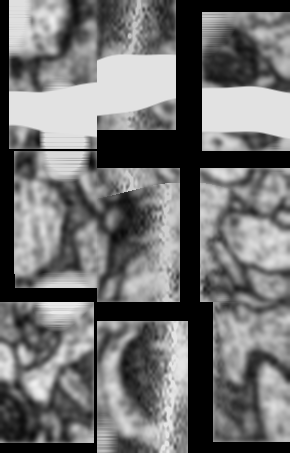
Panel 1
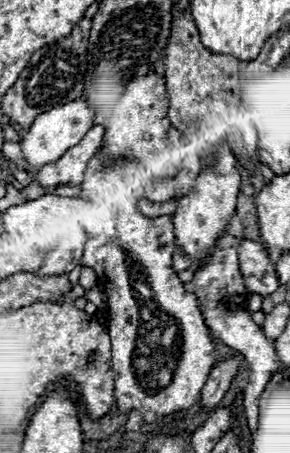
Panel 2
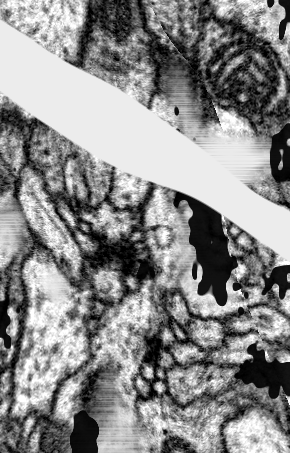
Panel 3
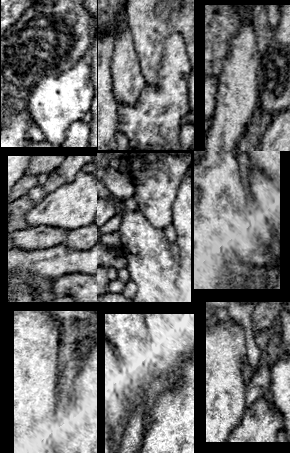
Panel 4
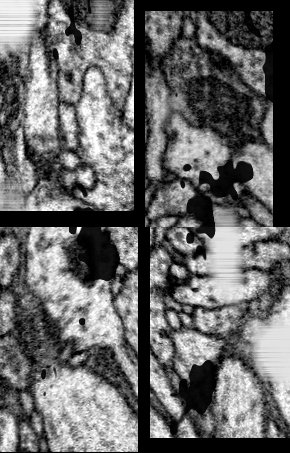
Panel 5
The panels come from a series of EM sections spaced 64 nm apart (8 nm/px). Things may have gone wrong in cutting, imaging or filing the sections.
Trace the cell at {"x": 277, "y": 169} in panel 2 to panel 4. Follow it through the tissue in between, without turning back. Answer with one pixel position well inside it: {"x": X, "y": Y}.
{"x": 280, "y": 73}

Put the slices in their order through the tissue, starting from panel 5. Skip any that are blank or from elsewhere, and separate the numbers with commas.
5, 4, 3, 1, 2

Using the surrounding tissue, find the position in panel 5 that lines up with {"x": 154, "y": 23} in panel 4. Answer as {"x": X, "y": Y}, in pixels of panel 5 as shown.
{"x": 110, "y": 56}

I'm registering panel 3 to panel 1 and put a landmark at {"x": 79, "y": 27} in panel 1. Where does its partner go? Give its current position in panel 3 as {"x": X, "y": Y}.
{"x": 108, "y": 53}

